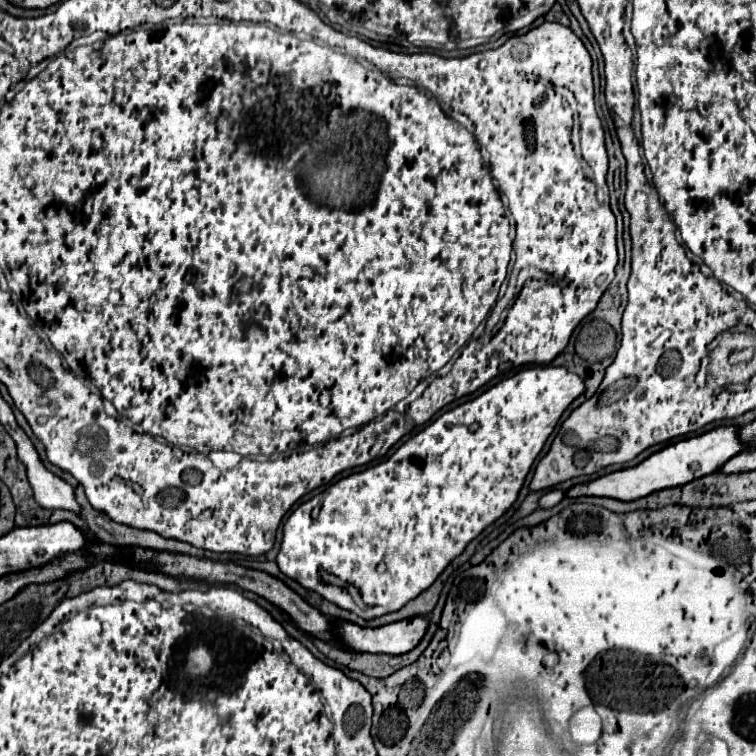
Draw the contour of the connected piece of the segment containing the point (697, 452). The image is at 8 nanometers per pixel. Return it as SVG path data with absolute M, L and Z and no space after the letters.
M717 426L701 436L693 436L693 438L685 438L679 440L675 444L665 446L663 450L655 452L653 456L649 456L647 460L643 460L641 464L633 466L633 468L625 468L625 470L617 470L611 472L607 476L595 478L591 482L585 484L577 484L573 488L569 488L565 492L567 498L581 498L581 496L603 496L603 498L615 498L615 500L623 500L623 502L631 502L643 496L649 496L651 492L657 490L665 490L665 488L675 488L675 486L683 486L691 480L697 480L701 476L713 474L719 470L719 466L723 462L727 462L731 456L739 454L745 448L743 440L739 440L739 428L737 426Z

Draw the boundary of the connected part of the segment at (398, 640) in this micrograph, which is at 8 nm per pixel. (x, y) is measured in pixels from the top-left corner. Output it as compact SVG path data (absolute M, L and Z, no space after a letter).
M427 616L407 618L395 624L387 624L381 628L361 628L351 622L335 622L339 626L339 636L343 636L343 644L357 652L371 652L371 654L407 654L411 648L419 644L429 628Z

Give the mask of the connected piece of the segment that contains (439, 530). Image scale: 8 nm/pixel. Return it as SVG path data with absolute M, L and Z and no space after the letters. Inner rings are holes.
M563 366L525 368L497 382L477 398L443 412L403 442L387 460L349 474L303 502L283 526L283 542L277 554L279 570L303 588L321 594L343 610L355 612L363 620L397 612L427 590L473 538L515 504L535 458L555 430L561 414L583 392L583 380ZM319 568L337 576L343 584L355 586L361 594L361 604L355 604L345 588L323 584Z

